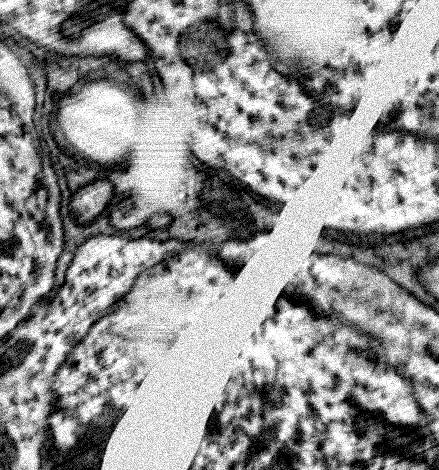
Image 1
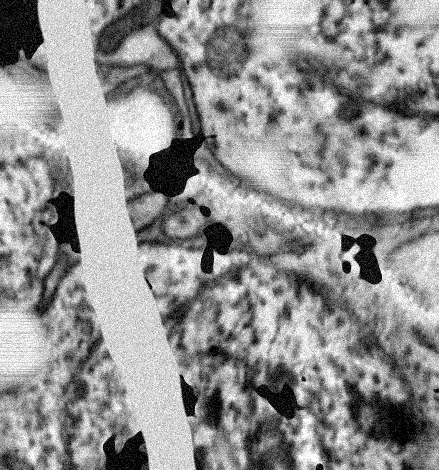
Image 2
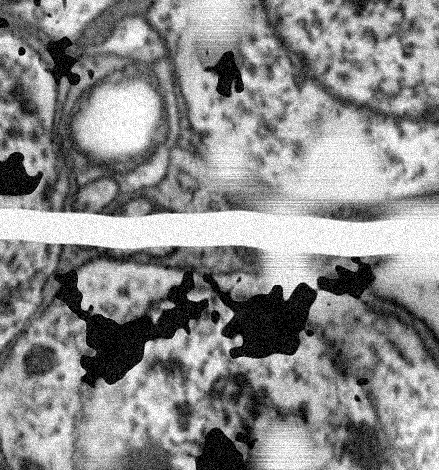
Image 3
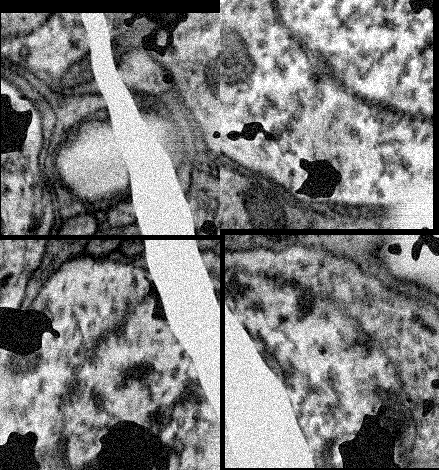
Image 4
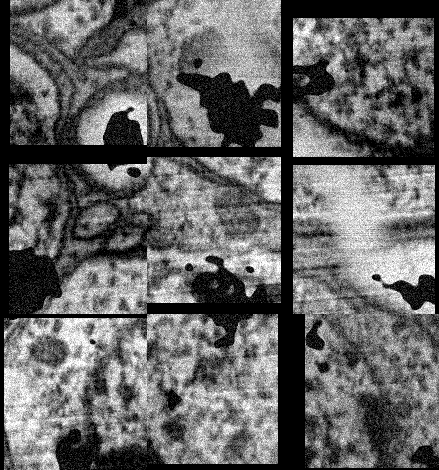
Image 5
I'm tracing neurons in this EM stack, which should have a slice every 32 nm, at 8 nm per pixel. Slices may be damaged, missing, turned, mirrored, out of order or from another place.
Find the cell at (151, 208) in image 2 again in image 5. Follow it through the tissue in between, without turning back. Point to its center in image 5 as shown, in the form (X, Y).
(97, 220)

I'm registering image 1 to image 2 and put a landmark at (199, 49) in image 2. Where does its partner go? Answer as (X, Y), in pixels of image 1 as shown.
(169, 42)

